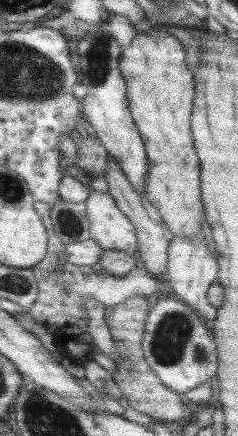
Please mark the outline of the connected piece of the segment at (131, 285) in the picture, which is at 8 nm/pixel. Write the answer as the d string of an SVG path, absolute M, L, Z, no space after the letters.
M38 200L33 202L33 208L41 218L48 235L48 247L46 255L34 266L32 271L38 284L38 295L35 302L28 308L27 314L35 320L37 324L53 325L63 328L65 325L87 319L84 300L104 304L106 308L111 308L124 300L130 299L131 296L144 296L153 300L160 295L160 280L155 278L151 273L145 272L141 265L132 270L123 278L115 278L104 271L93 271L89 266L75 266L66 259L66 245L53 231L53 222L51 221L50 208L53 204L45 204Z

